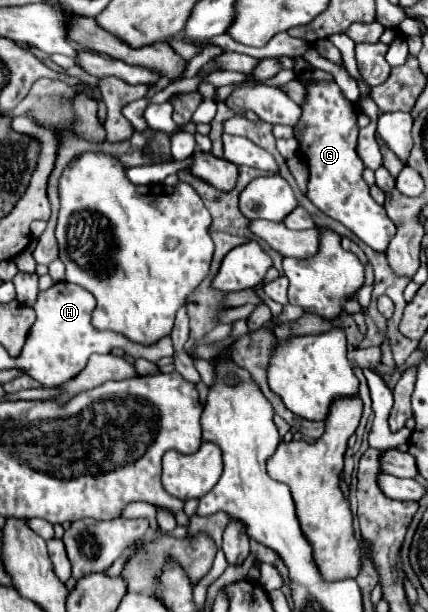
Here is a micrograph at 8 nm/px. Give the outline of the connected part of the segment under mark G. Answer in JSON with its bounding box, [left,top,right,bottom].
[294,80,396,252]

